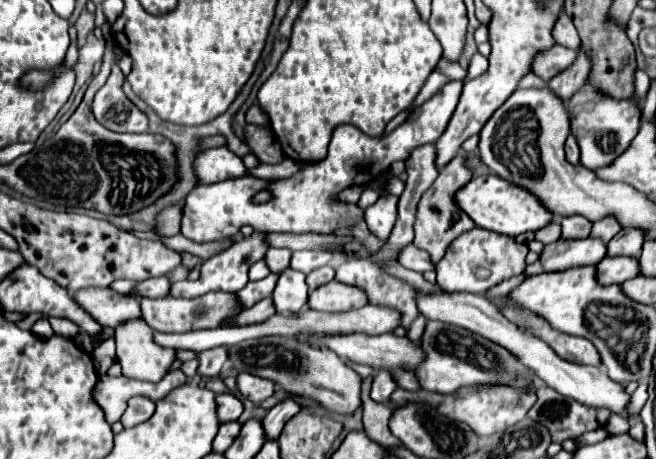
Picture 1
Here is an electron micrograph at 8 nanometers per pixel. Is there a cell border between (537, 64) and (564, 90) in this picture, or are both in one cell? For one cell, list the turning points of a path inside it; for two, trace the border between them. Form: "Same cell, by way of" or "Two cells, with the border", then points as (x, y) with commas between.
Two cells, with the border (547, 82), (550, 81), (552, 77), (555, 77), (558, 73), (560, 73), (561, 70), (567, 69), (573, 63), (573, 60), (576, 60), (577, 50)

